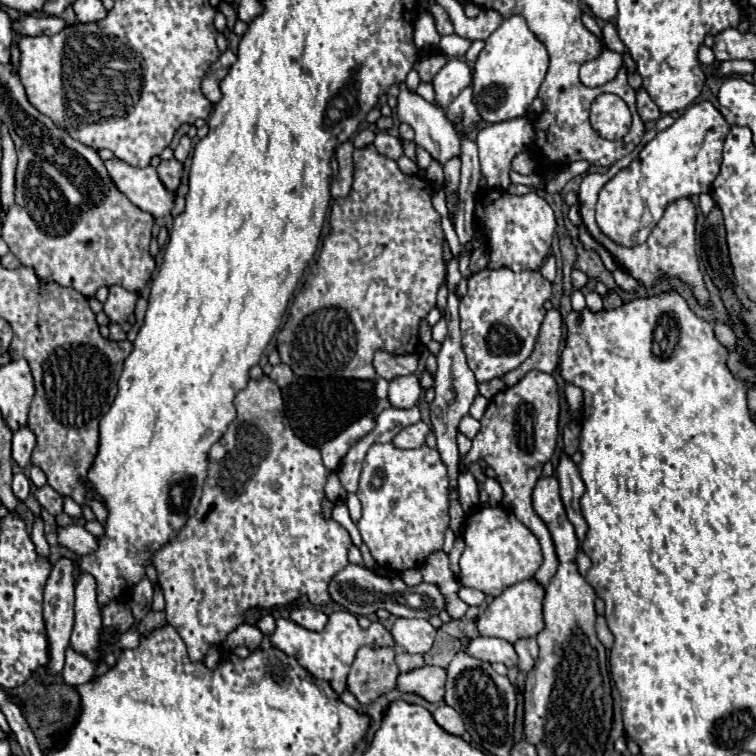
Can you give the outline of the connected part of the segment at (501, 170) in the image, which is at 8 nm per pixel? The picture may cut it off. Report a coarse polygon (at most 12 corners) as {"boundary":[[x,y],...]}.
{"boundary":[[526,116],[478,132],[488,188],[506,190],[514,156],[532,148]]}

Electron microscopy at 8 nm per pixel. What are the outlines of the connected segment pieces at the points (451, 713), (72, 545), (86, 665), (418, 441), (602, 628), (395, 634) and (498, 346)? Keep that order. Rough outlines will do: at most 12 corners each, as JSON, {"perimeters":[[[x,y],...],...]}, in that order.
{"perimeters":[[[440,704],[434,720],[450,734],[462,736],[464,722],[448,704]],[[82,526],[58,528],[58,542],[78,556],[98,550]],[[66,650],[62,670],[68,686],[88,682],[96,660],[76,650]],[[430,426],[404,428],[392,440],[398,448],[420,448]],[[604,616],[596,620],[596,632],[606,648],[612,648],[614,636]],[[396,618],[390,634],[406,652],[432,648],[436,628],[424,618]],[[486,268],[460,302],[478,382],[530,356],[550,300],[532,270]]]}

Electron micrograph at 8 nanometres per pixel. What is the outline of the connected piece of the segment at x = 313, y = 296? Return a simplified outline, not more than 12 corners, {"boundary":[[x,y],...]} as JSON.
{"boundary":[[374,144],[276,338],[296,376],[414,354],[446,278],[430,182]]}

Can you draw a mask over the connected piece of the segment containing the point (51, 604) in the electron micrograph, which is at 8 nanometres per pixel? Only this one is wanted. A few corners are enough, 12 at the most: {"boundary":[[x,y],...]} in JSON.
{"boundary":[[60,558],[44,588],[52,674],[62,670],[74,624],[72,558]]}

